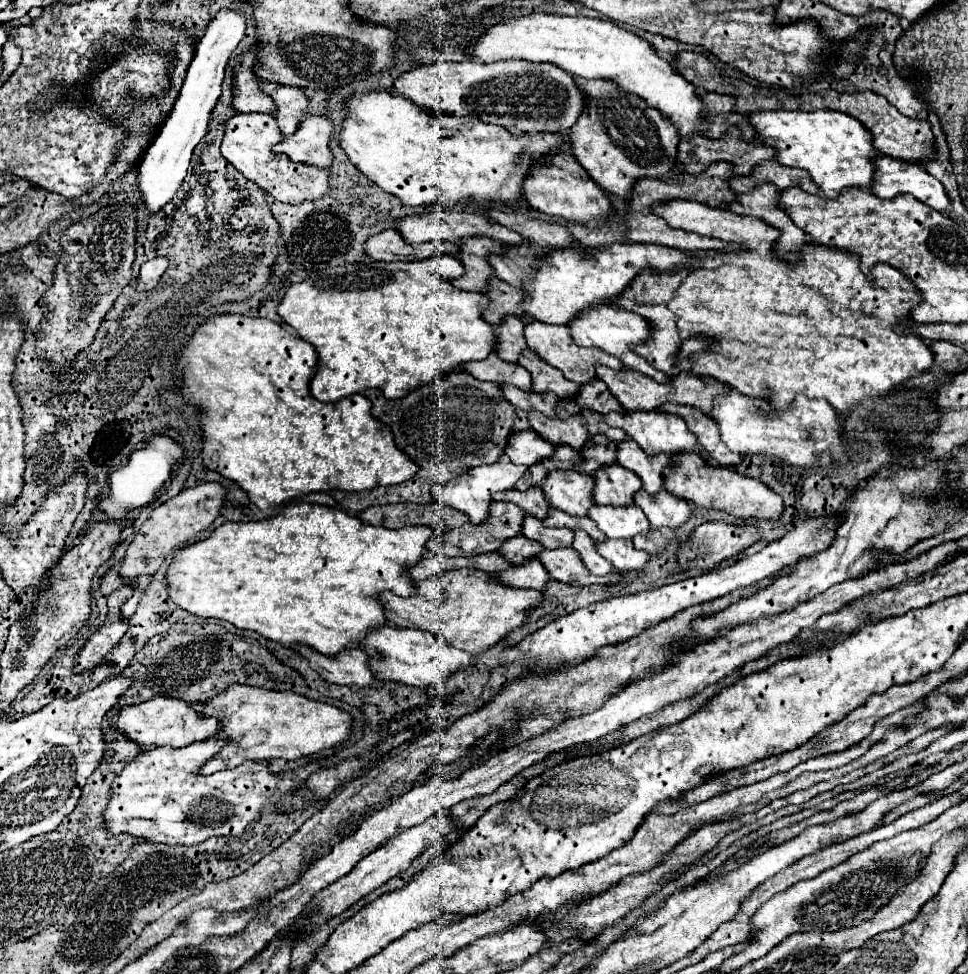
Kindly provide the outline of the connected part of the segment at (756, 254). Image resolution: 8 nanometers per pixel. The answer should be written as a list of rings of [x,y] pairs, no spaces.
[[[672,199],[672,201],[662,201],[662,203],[656,203],[652,205],[650,209],[654,215],[662,217],[664,221],[668,221],[670,227],[674,229],[684,229],[684,231],[692,231],[692,233],[698,233],[698,235],[708,235],[708,237],[716,237],[716,239],[722,239],[726,243],[736,243],[742,247],[742,251],[708,251],[704,253],[704,265],[700,265],[702,269],[680,269],[680,273],[640,273],[640,277],[636,277],[636,281],[632,281],[632,285],[628,285],[628,289],[624,291],[624,297],[620,297],[620,301],[616,301],[616,307],[620,309],[626,309],[626,311],[634,311],[638,313],[640,317],[648,319],[648,323],[652,323],[652,337],[648,337],[648,341],[632,347],[638,355],[642,355],[654,369],[658,371],[664,371],[668,375],[674,375],[676,373],[676,357],[678,357],[678,351],[680,351],[680,345],[682,341],[686,341],[688,337],[694,337],[694,335],[708,335],[712,337],[712,349],[704,349],[704,353],[694,353],[688,363],[692,363],[694,367],[694,373],[696,375],[708,375],[708,377],[714,377],[716,381],[722,381],[734,389],[738,389],[740,393],[744,395],[758,395],[762,389],[770,389],[770,405],[772,409],[776,411],[782,411],[782,409],[788,409],[792,399],[796,397],[796,393],[804,393],[806,397],[824,397],[834,409],[838,411],[848,411],[850,407],[854,407],[854,403],[858,401],[864,401],[864,399],[880,399],[884,397],[886,393],[890,393],[896,385],[900,385],[904,379],[908,377],[916,377],[916,375],[922,375],[924,369],[928,369],[932,365],[932,351],[924,345],[924,341],[918,337],[918,335],[912,335],[912,333],[904,333],[904,335],[896,335],[894,333],[894,323],[902,325],[902,323],[910,323],[908,319],[908,313],[914,305],[920,303],[920,293],[918,289],[914,287],[914,283],[904,277],[898,269],[890,267],[890,265],[874,265],[872,267],[872,273],[870,277],[866,273],[862,273],[860,269],[860,259],[854,255],[854,253],[848,253],[844,249],[834,249],[834,247],[824,247],[824,245],[818,245],[818,243],[808,243],[804,245],[804,251],[800,251],[800,261],[798,263],[788,263],[784,259],[780,259],[778,255],[772,253],[772,247],[774,243],[778,241],[780,237],[780,231],[770,227],[768,223],[764,223],[762,219],[758,217],[746,217],[746,215],[736,215],[728,209],[714,209],[714,207],[708,207],[708,205],[702,205],[702,203],[696,203],[696,201],[684,201],[684,199]]]

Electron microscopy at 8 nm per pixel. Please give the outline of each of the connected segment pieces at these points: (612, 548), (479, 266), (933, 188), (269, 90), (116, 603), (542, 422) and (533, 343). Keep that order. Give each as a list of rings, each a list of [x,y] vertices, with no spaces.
[[[604,539],[596,543],[596,551],[608,559],[614,569],[618,571],[630,571],[630,569],[642,569],[648,561],[650,555],[644,551],[634,549],[632,541],[612,541],[612,539]]]
[[[464,237],[460,241],[458,259],[464,265],[464,275],[452,279],[452,285],[464,291],[482,291],[488,277],[494,273],[488,263],[490,253],[502,251],[502,243],[488,237]]]
[[[878,155],[872,161],[872,165],[874,165],[874,181],[870,191],[876,197],[892,199],[898,193],[908,193],[938,211],[944,211],[950,205],[944,185],[918,163]]]
[[[262,81],[260,89],[276,101],[274,117],[276,117],[276,123],[278,123],[282,135],[294,133],[300,119],[306,113],[306,105],[308,105],[306,95],[302,95],[302,91],[296,89],[296,87],[274,85],[274,83],[268,83],[268,81]]]
[[[126,585],[108,597],[106,621],[98,627],[96,633],[92,633],[92,637],[86,641],[86,645],[76,653],[74,673],[82,673],[86,669],[96,667],[104,659],[108,649],[112,649],[124,637],[124,633],[128,629],[128,621],[124,621],[120,617],[120,605],[128,599],[128,595],[132,595],[132,589]]]
[[[528,413],[528,423],[540,437],[544,437],[552,445],[568,445],[578,451],[584,447],[588,439],[582,415],[558,419],[558,417],[546,417],[542,413]]]
[[[532,321],[524,329],[524,337],[526,337],[528,347],[536,355],[540,355],[540,359],[544,359],[548,365],[560,369],[566,379],[570,379],[570,381],[574,381],[578,385],[596,379],[596,365],[606,365],[606,367],[612,367],[612,369],[624,369],[624,365],[616,357],[612,357],[612,355],[608,355],[608,353],[604,353],[604,351],[600,351],[596,347],[578,347],[572,341],[570,329],[566,325],[548,325],[548,323]]]

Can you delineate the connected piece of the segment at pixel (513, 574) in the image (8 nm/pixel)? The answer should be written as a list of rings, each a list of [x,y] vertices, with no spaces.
[[[536,557],[532,561],[524,561],[524,565],[516,565],[516,567],[512,565],[504,569],[504,573],[496,573],[494,577],[500,577],[504,585],[512,585],[520,589],[536,589],[536,591],[544,591],[544,585],[550,579],[544,565]]]

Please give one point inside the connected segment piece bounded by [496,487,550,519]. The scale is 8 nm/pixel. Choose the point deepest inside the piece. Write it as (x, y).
(533, 502)

